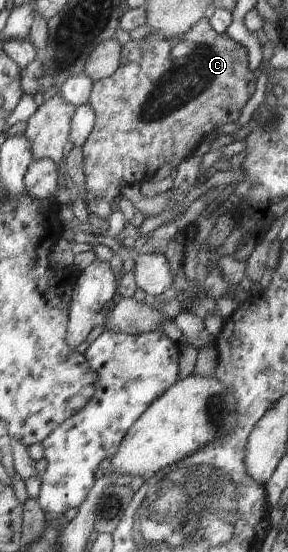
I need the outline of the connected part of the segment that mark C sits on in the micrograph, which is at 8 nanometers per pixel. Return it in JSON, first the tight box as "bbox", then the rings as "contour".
{"bbox":[81,16,257,219],"contour":[[[204,16],[200,21],[197,21],[184,35],[165,38],[158,32],[150,34],[139,40],[130,40],[121,46],[121,58],[118,69],[107,78],[96,80],[93,83],[92,93],[90,94],[88,104],[95,113],[95,124],[88,135],[88,139],[81,147],[83,149],[83,172],[85,173],[85,189],[88,193],[86,206],[89,211],[94,212],[98,217],[106,219],[110,217],[115,210],[113,200],[120,197],[121,188],[126,186],[137,185],[140,186],[145,182],[150,181],[153,175],[156,174],[162,165],[167,163],[174,163],[178,165],[184,157],[190,152],[193,152],[199,143],[204,139],[214,134],[219,127],[226,125],[226,123],[236,122],[241,114],[242,108],[246,102],[252,97],[256,91],[257,74],[253,73],[248,68],[248,52],[242,44],[236,42],[228,34],[219,34],[212,29],[209,19]]]}

